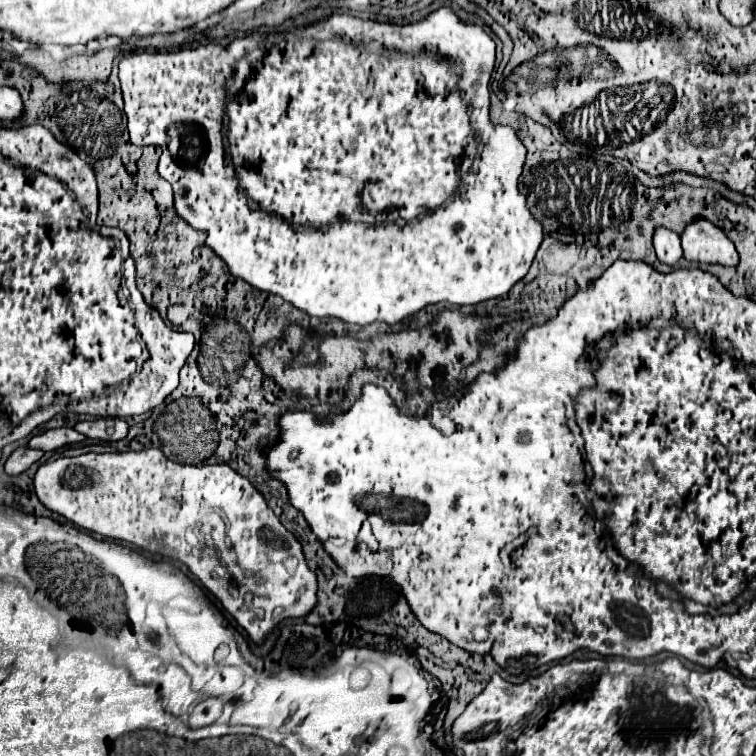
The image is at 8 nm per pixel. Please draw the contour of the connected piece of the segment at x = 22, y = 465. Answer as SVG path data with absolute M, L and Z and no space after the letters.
M21 446L17 448L5 462L5 472L9 476L17 476L21 472L25 472L33 462L37 462L39 458L43 456L41 450L33 450L33 448L27 448L27 446Z

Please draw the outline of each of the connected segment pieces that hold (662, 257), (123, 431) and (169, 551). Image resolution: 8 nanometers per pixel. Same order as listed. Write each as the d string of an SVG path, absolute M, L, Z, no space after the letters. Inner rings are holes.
M657 228L657 230L655 230L653 246L655 246L657 258L659 258L661 264L675 266L675 264L681 260L681 256L683 256L679 234L675 234L675 232L667 230L667 228Z
M97 418L97 420L77 422L75 430L87 438L93 438L93 440L115 442L115 440L121 440L127 436L129 426L121 418Z
M159 448L105 454L87 452L41 464L35 474L35 494L45 508L65 516L77 528L99 534L103 538L129 542L145 552L175 558L187 564L187 568L201 580L207 590L225 586L225 578L221 578L221 566L229 566L231 574L225 602L229 602L229 608L235 608L235 612L227 612L237 620L239 626L247 630L255 644L263 644L265 638L277 628L279 620L307 616L317 604L317 576L305 562L301 542L289 530L285 530L263 494L245 476L237 474L227 464L179 464L165 458ZM193 528L203 532L205 544L201 544L201 548L193 546L185 536Z

